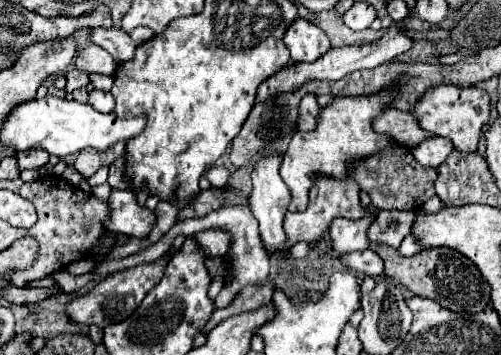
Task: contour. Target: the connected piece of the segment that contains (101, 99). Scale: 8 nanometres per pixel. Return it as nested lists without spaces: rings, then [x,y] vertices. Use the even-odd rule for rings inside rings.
[[[90,90],[88,102],[90,102],[98,112],[112,112],[112,110],[114,110],[114,96],[112,96],[110,92]]]

